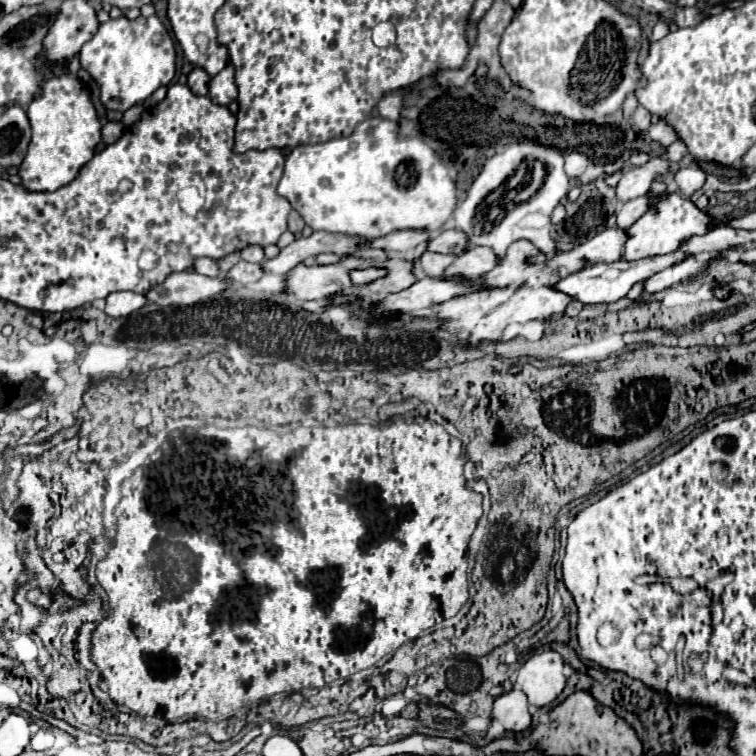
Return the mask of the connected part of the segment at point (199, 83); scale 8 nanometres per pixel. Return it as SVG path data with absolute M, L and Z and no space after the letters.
M195 68L195 70L189 74L187 84L189 84L189 88L191 88L195 94L205 96L207 90L209 90L209 80L211 80L211 76L209 76L203 68Z

